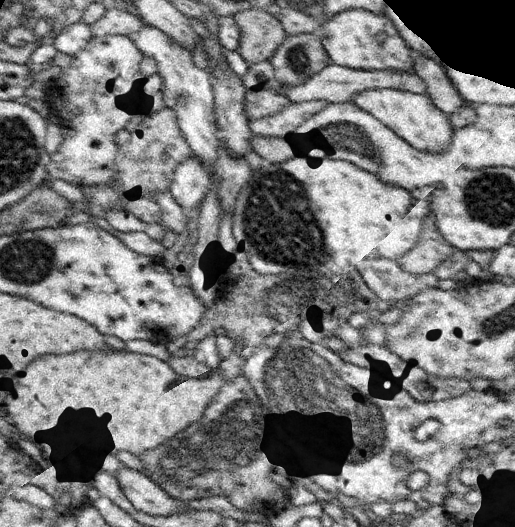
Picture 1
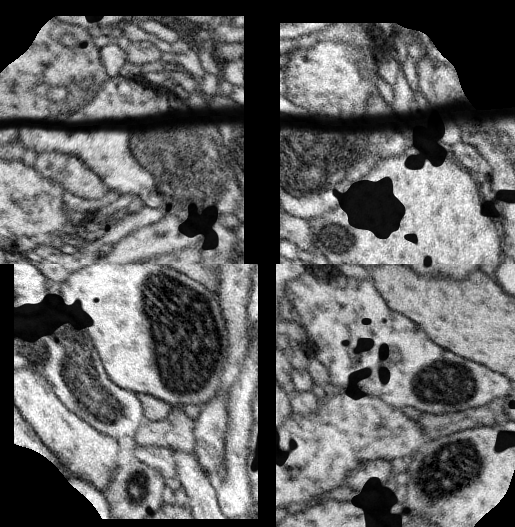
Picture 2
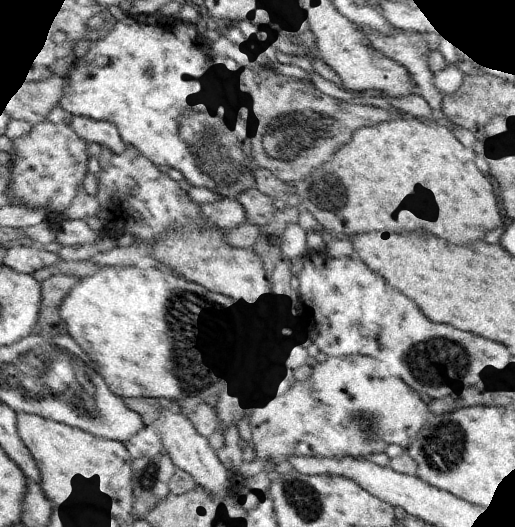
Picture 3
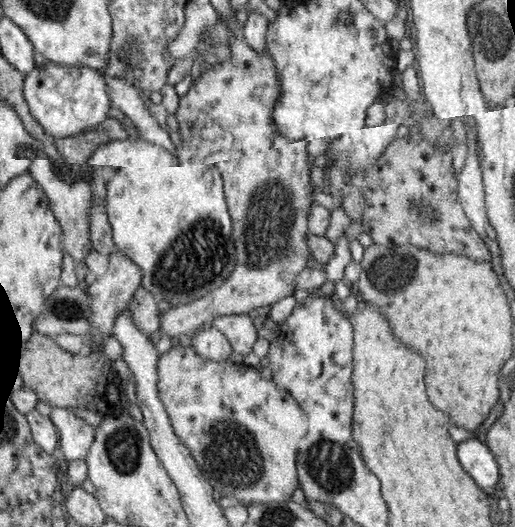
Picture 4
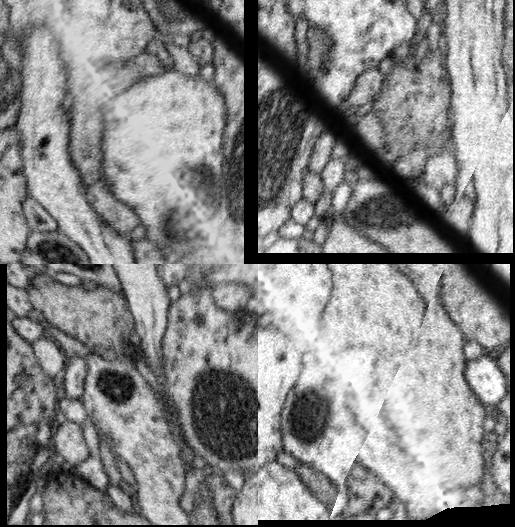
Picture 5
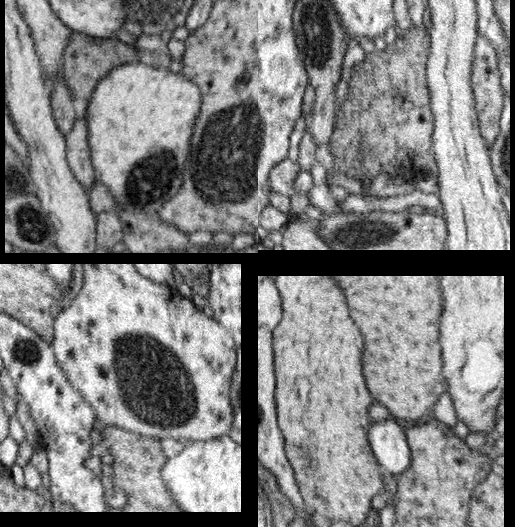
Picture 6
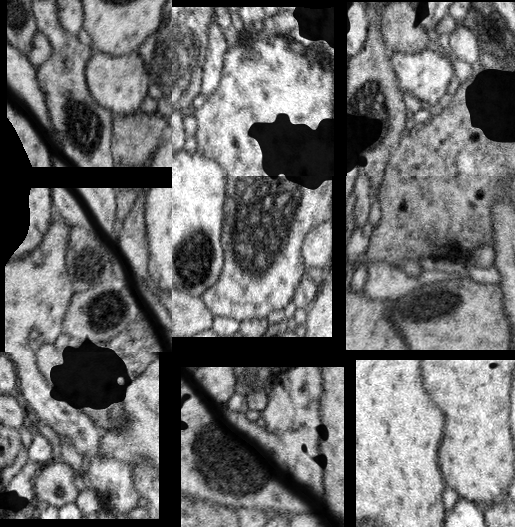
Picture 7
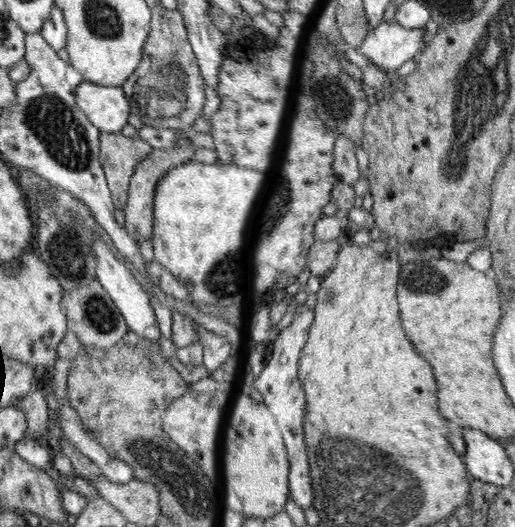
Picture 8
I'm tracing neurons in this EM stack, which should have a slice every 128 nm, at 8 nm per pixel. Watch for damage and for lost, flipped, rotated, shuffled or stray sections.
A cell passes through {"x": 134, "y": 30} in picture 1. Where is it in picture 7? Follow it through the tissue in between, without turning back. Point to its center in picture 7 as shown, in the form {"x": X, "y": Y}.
{"x": 55, "y": 483}

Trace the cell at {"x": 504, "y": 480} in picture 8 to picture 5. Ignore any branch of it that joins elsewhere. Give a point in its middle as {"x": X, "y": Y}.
{"x": 488, "y": 381}

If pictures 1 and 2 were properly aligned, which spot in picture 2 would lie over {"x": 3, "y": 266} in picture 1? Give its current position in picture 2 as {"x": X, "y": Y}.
{"x": 470, "y": 383}

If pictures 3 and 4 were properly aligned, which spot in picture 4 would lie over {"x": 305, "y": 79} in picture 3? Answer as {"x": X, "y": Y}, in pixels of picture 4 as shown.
{"x": 476, "y": 187}

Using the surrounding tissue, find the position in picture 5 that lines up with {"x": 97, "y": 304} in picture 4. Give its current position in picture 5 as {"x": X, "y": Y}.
{"x": 78, "y": 251}

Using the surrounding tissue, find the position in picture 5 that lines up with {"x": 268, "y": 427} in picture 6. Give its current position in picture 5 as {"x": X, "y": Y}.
{"x": 334, "y": 421}

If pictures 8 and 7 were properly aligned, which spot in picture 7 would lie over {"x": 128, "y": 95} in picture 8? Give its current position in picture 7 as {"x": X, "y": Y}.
{"x": 143, "y": 62}

